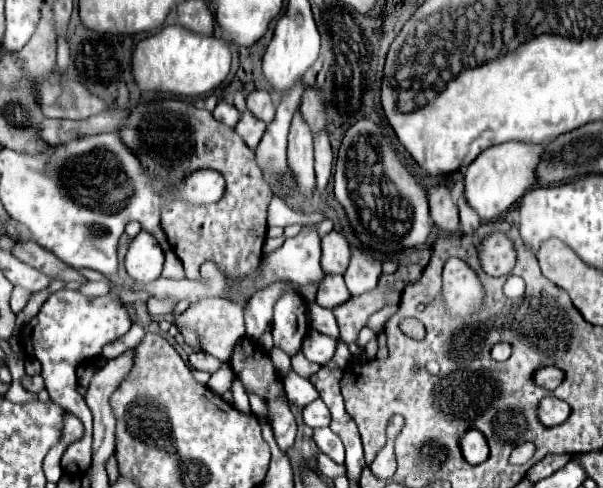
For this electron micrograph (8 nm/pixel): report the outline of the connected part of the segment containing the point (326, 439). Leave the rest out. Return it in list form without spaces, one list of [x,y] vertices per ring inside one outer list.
[[[330,428],[314,430],[314,440],[316,440],[318,448],[326,456],[330,456],[338,464],[344,464],[344,444],[342,444],[342,440]]]

